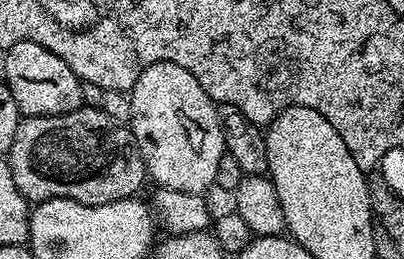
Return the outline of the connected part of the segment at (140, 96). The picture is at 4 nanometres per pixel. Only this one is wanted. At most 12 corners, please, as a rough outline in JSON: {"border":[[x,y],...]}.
{"border":[[181,65],[131,86],[129,130],[160,188],[203,195],[219,108]]}

